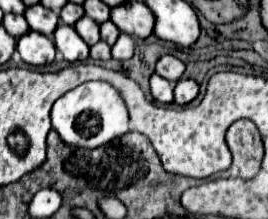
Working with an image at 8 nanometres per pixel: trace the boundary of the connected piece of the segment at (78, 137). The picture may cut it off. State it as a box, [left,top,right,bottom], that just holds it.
[50,82,130,148]

